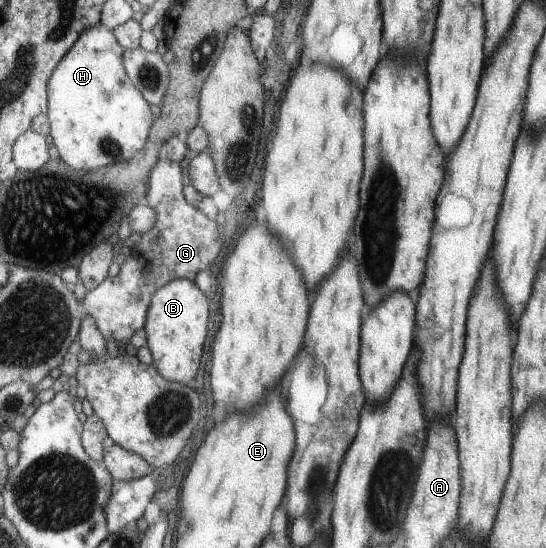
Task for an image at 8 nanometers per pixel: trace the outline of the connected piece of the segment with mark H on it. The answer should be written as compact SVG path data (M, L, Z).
M102 23L88 27L53 71L47 92L50 135L69 167L95 171L133 158L148 143L155 116L125 71L123 48L112 28Z

